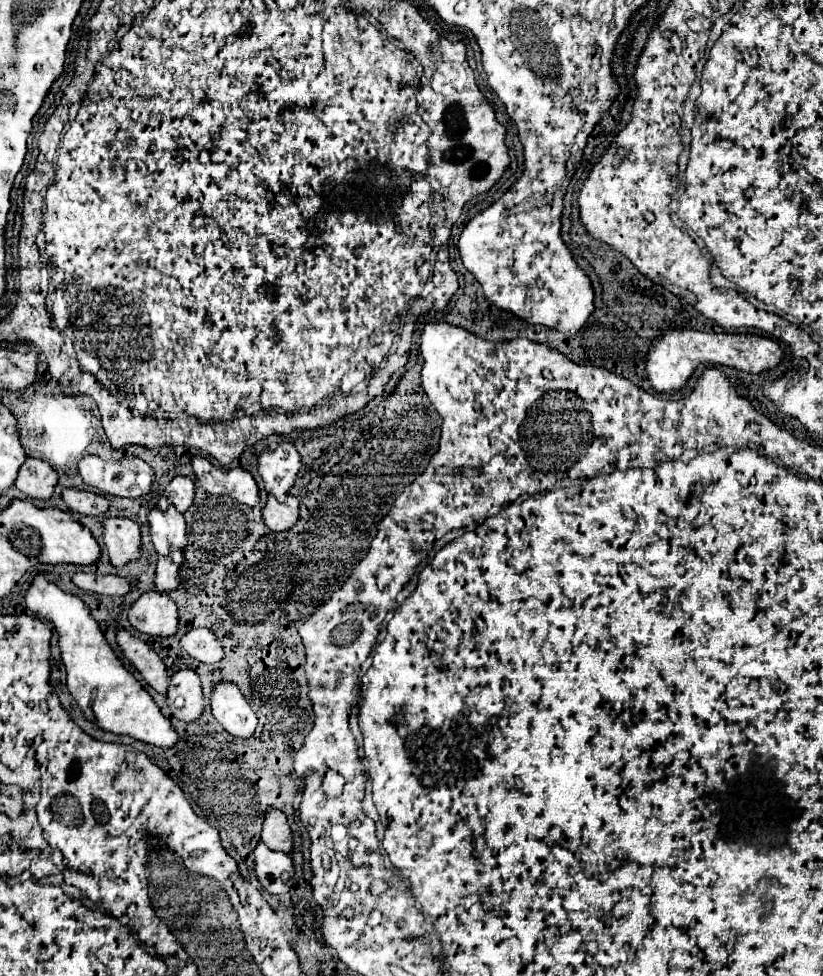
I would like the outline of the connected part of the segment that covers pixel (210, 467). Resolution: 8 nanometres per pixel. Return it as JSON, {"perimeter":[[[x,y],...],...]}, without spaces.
{"perimeter":[[[193,456],[193,472],[199,484],[215,496],[231,496],[237,502],[255,506],[259,502],[259,488],[253,476],[243,468],[217,468],[207,458]]]}

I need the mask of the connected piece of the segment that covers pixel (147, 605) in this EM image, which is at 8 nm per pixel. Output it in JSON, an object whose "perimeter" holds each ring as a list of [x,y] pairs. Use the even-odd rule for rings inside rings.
{"perimeter":[[[147,592],[129,608],[129,622],[149,636],[173,636],[179,630],[179,610],[169,594]]]}

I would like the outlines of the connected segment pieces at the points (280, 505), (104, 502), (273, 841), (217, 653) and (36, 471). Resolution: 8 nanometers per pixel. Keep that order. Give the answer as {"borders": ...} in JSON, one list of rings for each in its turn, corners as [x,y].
{"borders":[[[[269,496],[267,506],[263,508],[263,520],[265,526],[275,530],[275,532],[287,532],[299,518],[299,508],[297,508],[297,498],[287,496],[287,502],[279,502],[277,498]]],[[[63,488],[61,498],[65,500],[71,512],[77,512],[81,516],[101,516],[109,510],[109,500],[93,492],[83,492],[77,488]]],[[[271,808],[265,816],[263,832],[261,832],[261,842],[265,842],[271,850],[279,852],[291,852],[293,850],[293,834],[287,824],[287,818],[281,810]]],[[[193,628],[181,638],[181,648],[203,664],[215,664],[225,658],[219,638],[209,628]]],[[[27,458],[27,462],[19,470],[15,486],[29,498],[49,500],[53,496],[57,482],[59,474],[47,462],[37,458]]]]}

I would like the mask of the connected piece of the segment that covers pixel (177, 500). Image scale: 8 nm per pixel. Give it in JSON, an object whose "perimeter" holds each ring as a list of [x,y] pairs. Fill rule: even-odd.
{"perimeter":[[[175,476],[171,484],[167,486],[165,494],[159,498],[159,508],[167,510],[169,506],[175,506],[179,512],[187,512],[193,504],[195,496],[195,484],[187,476]]]}

